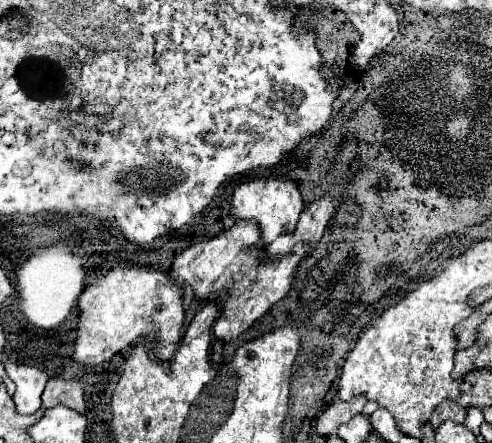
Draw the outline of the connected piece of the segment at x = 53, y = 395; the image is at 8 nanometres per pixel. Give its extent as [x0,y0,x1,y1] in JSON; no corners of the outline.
[41,378,85,414]

